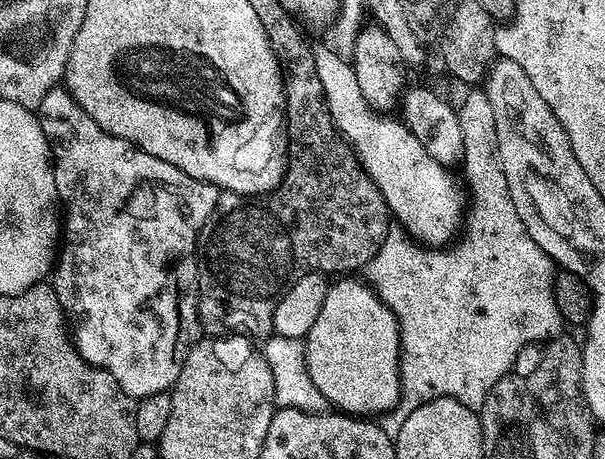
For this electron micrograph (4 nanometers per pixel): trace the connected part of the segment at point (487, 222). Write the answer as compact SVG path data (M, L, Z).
M472 86L467 95L467 99L461 109L456 110L457 118L463 121L464 126L464 159L462 169L464 176L468 179L466 192L472 195L472 209L467 209L466 219L462 224L464 237L460 241L457 239L451 246L425 246L417 242L400 226L392 226L388 229L388 236L382 242L378 254L369 262L366 269L367 283L370 285L376 297L392 312L398 326L400 327L400 391L402 393L402 404L405 409L411 410L423 404L425 400L434 398L454 398L462 402L462 406L479 410L484 405L484 400L488 396L495 384L513 371L515 360L519 351L527 344L539 344L547 342L559 335L565 327L566 322L560 317L558 302L554 302L554 282L556 281L557 265L552 263L542 246L530 238L522 218L518 218L518 210L514 210L514 198L510 198L510 186L506 186L506 174L502 174L502 166L498 158L498 130L494 130L494 109L490 106L490 101L486 98L483 87Z

